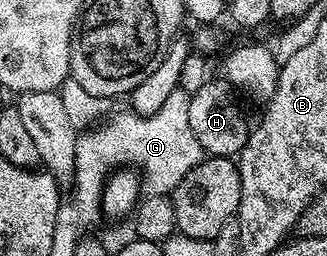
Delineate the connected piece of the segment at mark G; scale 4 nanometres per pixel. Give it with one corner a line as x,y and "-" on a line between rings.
183,91
169,93
165,105
150,116
126,113
110,116
101,124
76,136
77,148
74,154
75,173
67,192
60,198
57,223
63,219
75,219
75,232
82,236
91,219
100,218
103,188
99,181
105,167
119,161
129,161
142,177
148,194
168,195
175,191
190,169
195,168
205,157
203,147
193,134
189,124
189,101
191,96

